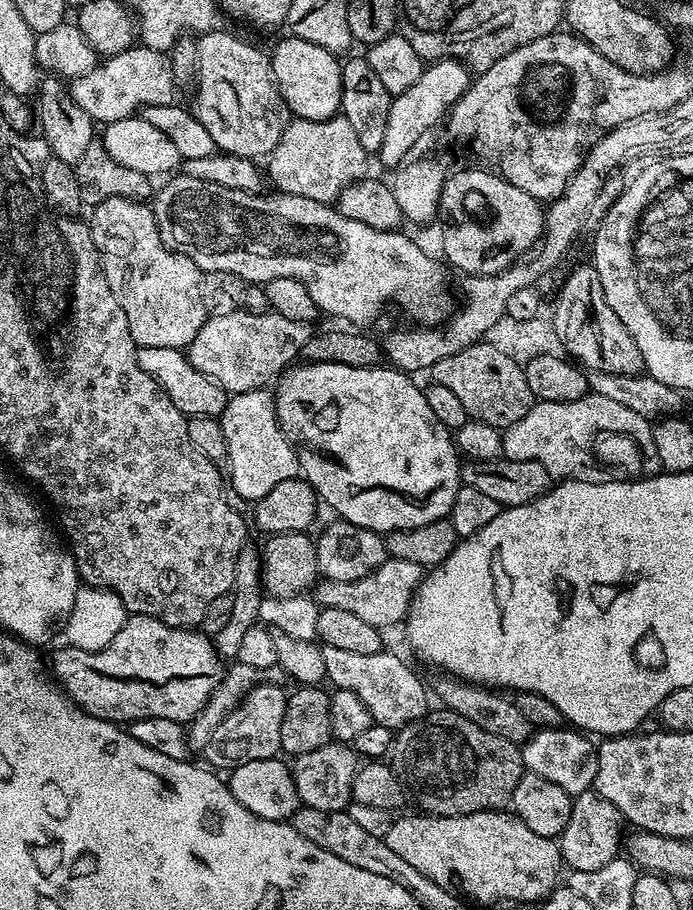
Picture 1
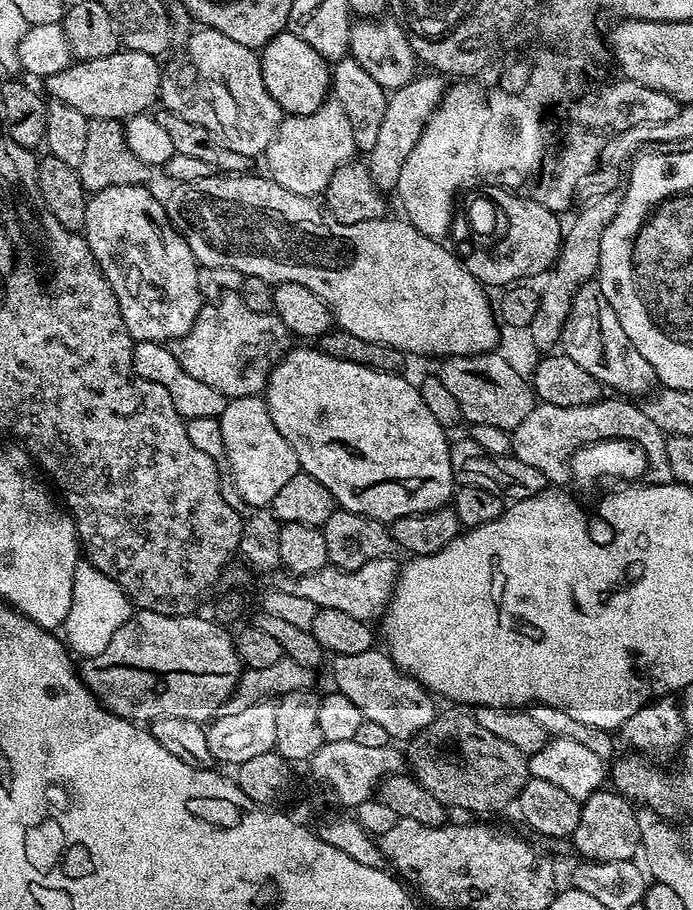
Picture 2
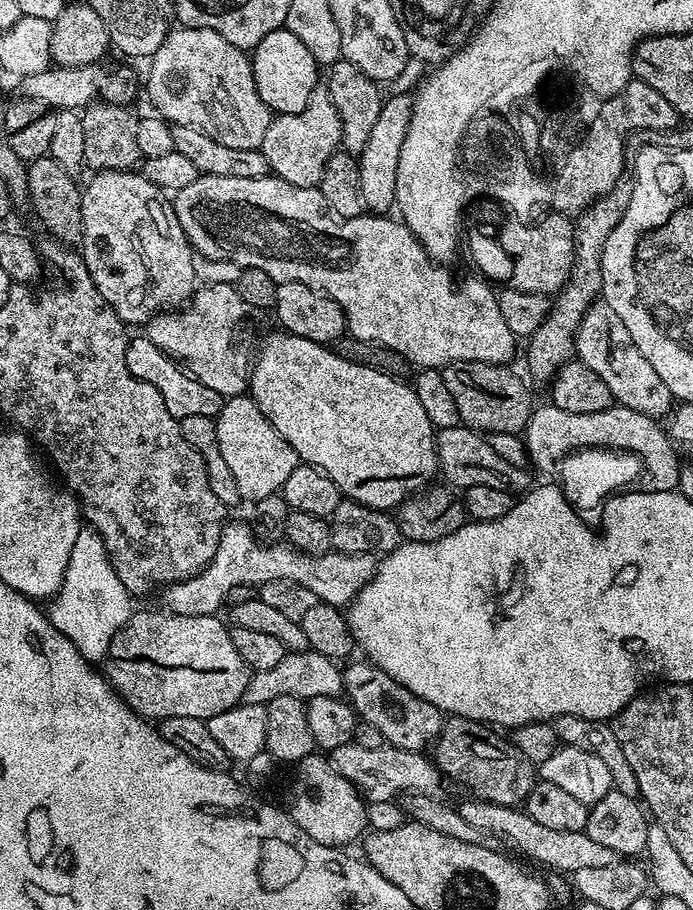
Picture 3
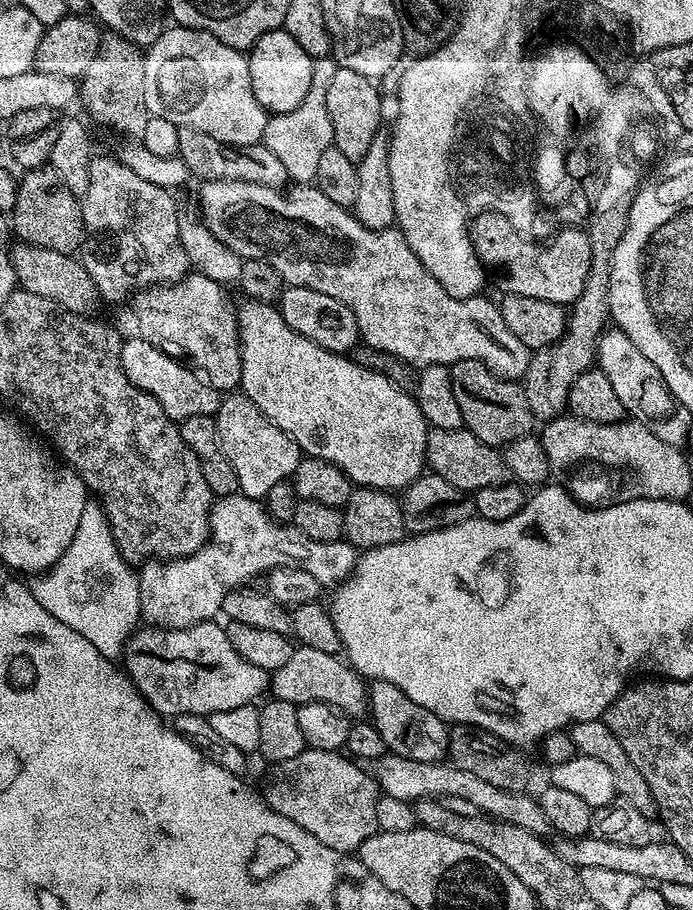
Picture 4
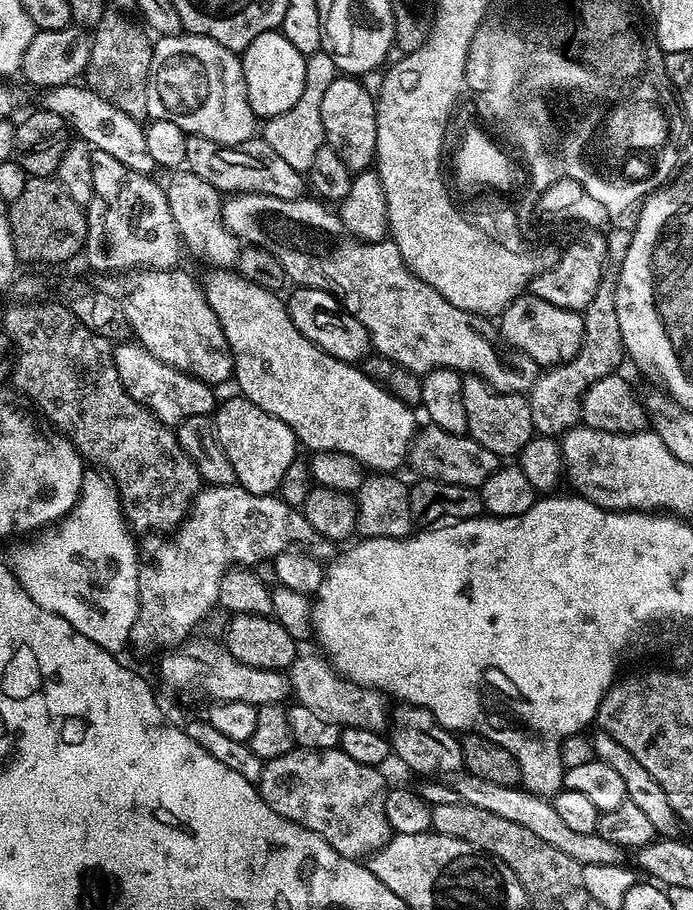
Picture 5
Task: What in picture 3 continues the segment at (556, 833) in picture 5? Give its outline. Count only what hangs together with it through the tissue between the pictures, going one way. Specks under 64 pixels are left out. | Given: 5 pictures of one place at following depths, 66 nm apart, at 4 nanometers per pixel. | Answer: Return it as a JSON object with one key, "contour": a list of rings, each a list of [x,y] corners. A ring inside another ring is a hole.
{"contour":[[[347,744],[331,749],[330,759],[332,764],[351,784],[357,788],[368,804],[386,802],[393,798],[403,797],[405,794],[413,796],[422,794],[435,800],[445,795],[445,777],[440,775],[439,768],[431,759],[427,760],[424,752],[411,752],[385,746],[378,750],[366,750],[357,744]]]}

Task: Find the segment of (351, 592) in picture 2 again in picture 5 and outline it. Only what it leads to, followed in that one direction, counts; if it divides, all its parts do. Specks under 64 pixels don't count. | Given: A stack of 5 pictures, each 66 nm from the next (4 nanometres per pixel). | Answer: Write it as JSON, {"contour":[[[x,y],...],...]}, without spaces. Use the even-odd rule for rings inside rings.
{"contour":[[[236,484],[217,488],[205,487],[196,495],[192,511],[188,513],[175,535],[163,538],[161,535],[152,534],[139,541],[138,618],[134,618],[131,643],[140,648],[161,647],[162,650],[185,643],[193,635],[192,627],[202,623],[204,615],[212,607],[217,607],[218,586],[229,569],[237,566],[257,566],[256,564],[262,563],[263,560],[271,562],[278,554],[291,548],[304,552],[319,562],[331,561],[338,552],[333,541],[327,540],[322,534],[318,534],[318,530],[314,530],[314,526],[310,526],[300,508],[286,505],[276,494],[250,494],[250,490]]]}

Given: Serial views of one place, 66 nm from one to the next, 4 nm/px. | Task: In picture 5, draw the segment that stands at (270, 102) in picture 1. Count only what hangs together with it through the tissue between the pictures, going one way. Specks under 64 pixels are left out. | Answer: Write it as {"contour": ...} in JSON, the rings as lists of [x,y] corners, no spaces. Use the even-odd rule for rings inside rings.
{"contour":[[[161,36],[153,43],[150,74],[148,75],[148,97],[146,106],[152,120],[165,119],[180,126],[190,136],[210,138],[219,144],[241,144],[253,139],[258,132],[258,118],[250,106],[246,94],[241,57],[226,46],[211,40],[209,36]]]}

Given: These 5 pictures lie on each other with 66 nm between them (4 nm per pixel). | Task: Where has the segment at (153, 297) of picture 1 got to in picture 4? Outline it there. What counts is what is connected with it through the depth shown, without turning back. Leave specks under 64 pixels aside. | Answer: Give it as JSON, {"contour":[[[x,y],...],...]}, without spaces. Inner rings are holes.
{"contour":[[[93,155],[90,162],[90,186],[86,186],[86,194],[82,198],[82,207],[84,209],[84,243],[82,245],[82,263],[84,268],[90,274],[90,278],[94,282],[94,286],[101,294],[105,301],[116,304],[119,300],[124,300],[131,297],[133,294],[145,289],[154,288],[162,284],[176,284],[183,280],[190,271],[190,265],[186,258],[186,250],[182,248],[182,238],[180,237],[180,221],[181,213],[176,213],[176,200],[171,191],[167,188],[159,188],[151,182],[146,182],[143,178],[138,178],[138,174],[134,174],[134,170],[130,170],[130,166],[126,166],[115,155],[100,156]]]}

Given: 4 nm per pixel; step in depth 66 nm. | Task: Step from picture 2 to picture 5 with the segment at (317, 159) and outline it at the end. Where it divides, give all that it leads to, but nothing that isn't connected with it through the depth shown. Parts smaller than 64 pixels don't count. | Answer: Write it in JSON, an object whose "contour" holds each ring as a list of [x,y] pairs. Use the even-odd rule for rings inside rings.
{"contour":[[[323,50],[316,52],[306,59],[306,86],[302,86],[302,95],[298,102],[286,110],[286,114],[267,117],[262,124],[262,138],[274,151],[283,158],[289,166],[300,173],[307,173],[308,167],[314,162],[314,154],[325,147],[324,127],[322,126],[322,98],[330,82],[334,82],[338,69],[334,58]]]}

